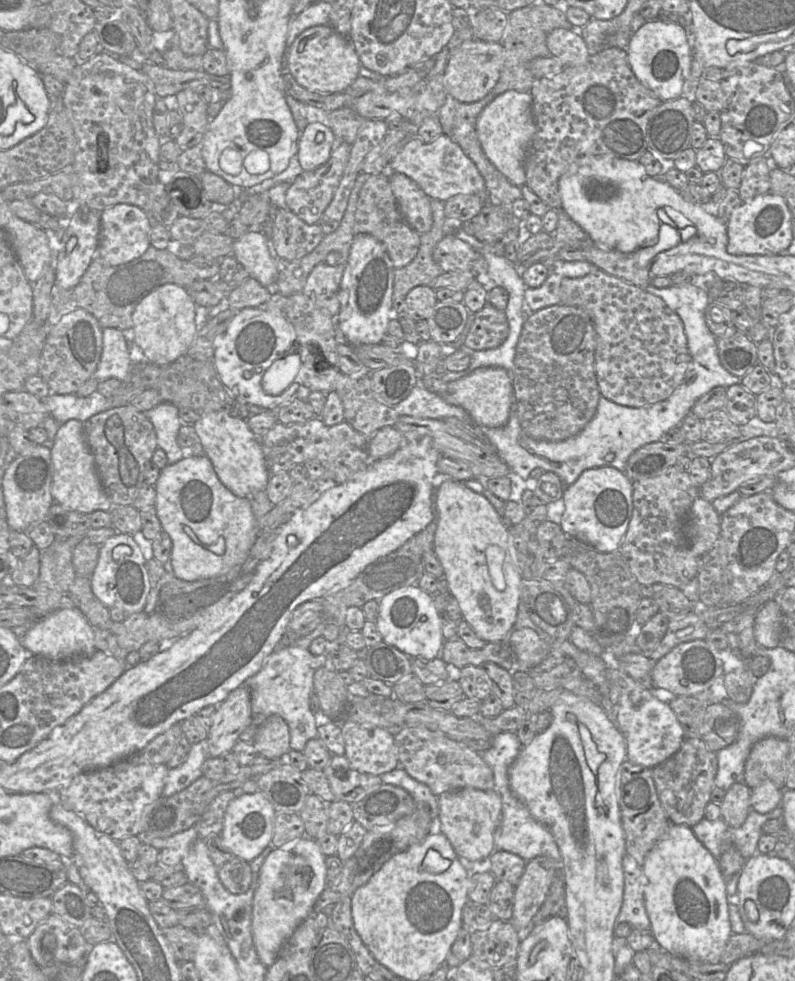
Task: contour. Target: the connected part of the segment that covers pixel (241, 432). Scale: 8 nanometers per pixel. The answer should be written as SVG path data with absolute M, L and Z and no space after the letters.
M219 411L201 413L193 428L218 478L233 494L249 498L252 493L267 489L271 474L266 467L260 439L250 430L247 419Z

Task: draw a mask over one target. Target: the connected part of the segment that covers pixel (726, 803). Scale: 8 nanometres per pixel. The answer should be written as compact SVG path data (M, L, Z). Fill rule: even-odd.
M734 783L720 804L721 819L731 827L741 826L751 809L751 790L745 783Z

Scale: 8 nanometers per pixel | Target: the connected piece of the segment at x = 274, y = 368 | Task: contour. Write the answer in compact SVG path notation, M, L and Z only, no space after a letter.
M296 351L275 360L263 375L263 390L269 395L281 394L294 382L300 367L300 356Z

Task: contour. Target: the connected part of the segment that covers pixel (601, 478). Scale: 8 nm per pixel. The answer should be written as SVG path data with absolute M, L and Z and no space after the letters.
M609 466L583 471L572 485L565 486L560 528L568 537L587 543L601 553L619 550L633 511L632 483L624 472Z

